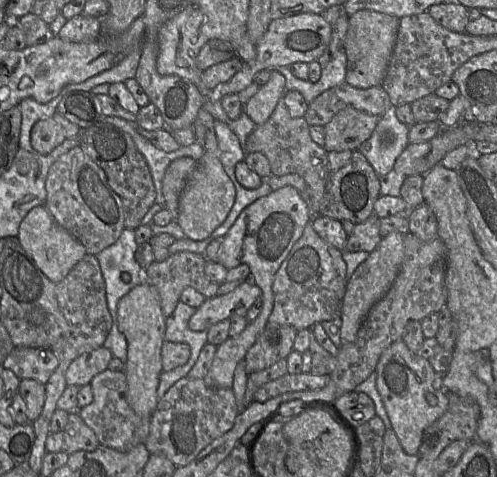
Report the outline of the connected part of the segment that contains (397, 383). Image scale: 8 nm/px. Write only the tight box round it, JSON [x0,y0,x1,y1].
[375,339,448,455]

